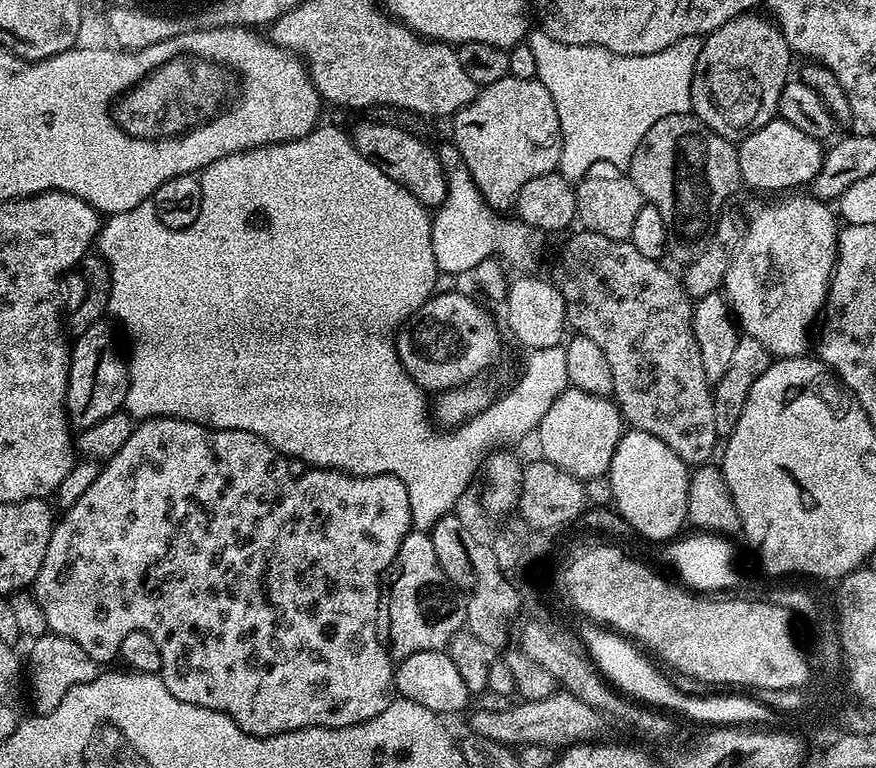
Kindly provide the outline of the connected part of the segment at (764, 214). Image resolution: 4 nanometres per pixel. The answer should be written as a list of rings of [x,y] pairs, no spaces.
[[[788,194],[776,198],[756,217],[748,220],[748,233],[739,241],[728,273],[724,279],[723,295],[728,297],[728,307],[738,321],[743,335],[758,338],[773,357],[803,356],[808,349],[808,331],[817,323],[828,299],[828,283],[836,268],[836,237],[838,216],[827,203],[810,194]]]

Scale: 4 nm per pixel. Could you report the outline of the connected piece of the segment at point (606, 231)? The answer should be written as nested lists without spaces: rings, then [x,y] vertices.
[[[594,162],[586,170],[586,174],[575,181],[576,220],[587,231],[602,234],[605,238],[628,240],[634,230],[634,221],[638,218],[638,210],[646,203],[643,194],[634,186],[627,171],[610,162]]]

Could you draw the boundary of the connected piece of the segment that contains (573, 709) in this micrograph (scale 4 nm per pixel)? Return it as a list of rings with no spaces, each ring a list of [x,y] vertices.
[[[557,690],[550,698],[541,700],[520,700],[506,710],[473,711],[471,731],[482,738],[490,738],[499,744],[520,746],[544,744],[553,750],[563,750],[581,742],[596,742],[606,727],[606,721],[586,702],[582,702],[572,692]]]

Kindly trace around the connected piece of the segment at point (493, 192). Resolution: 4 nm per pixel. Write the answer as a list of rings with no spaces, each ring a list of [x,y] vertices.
[[[507,75],[498,78],[498,82],[483,85],[477,91],[475,98],[468,103],[462,110],[458,110],[450,117],[452,124],[452,143],[458,150],[458,154],[462,154],[462,162],[466,162],[466,170],[470,170],[470,178],[474,178],[474,186],[478,186],[478,190],[482,194],[482,198],[491,208],[495,208],[497,212],[504,214],[515,205],[518,190],[522,190],[522,186],[526,186],[526,182],[530,182],[530,178],[538,178],[538,174],[546,174],[547,172],[557,171],[560,167],[560,155],[562,154],[562,130],[558,122],[558,110],[554,110],[554,98],[550,94],[550,90],[546,90],[546,86],[542,86],[540,80],[531,80],[530,78],[514,78]]]

